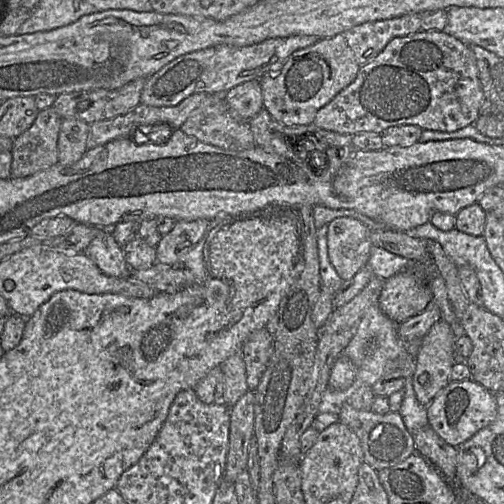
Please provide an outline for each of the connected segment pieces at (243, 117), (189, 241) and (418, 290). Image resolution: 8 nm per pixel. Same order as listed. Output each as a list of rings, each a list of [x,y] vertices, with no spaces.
[[[258,80],[240,84],[225,93],[230,115],[238,121],[249,122],[263,108],[263,96]]]
[[[207,219],[176,221],[173,229],[162,236],[155,247],[157,263],[181,266],[187,253],[204,236],[209,225]]]
[[[411,271],[385,279],[378,297],[381,311],[396,323],[422,312],[431,301],[430,291]]]

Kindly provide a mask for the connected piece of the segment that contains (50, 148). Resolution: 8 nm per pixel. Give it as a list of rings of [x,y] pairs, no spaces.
[[[52,107],[39,110],[33,124],[13,139],[10,178],[29,177],[58,162],[57,141],[62,121]]]

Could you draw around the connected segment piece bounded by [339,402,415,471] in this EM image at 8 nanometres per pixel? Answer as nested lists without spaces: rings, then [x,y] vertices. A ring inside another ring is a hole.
[[[346,402],[339,413],[339,421],[357,435],[364,461],[376,471],[395,466],[415,452],[414,437],[398,412],[378,414],[372,410],[362,411]]]

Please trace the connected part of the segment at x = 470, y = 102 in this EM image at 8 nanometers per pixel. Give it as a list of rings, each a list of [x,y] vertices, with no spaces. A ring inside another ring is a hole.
[[[419,31],[391,39],[377,57],[361,66],[355,80],[320,108],[313,123],[341,133],[381,133],[397,125],[417,125],[422,130],[451,132],[474,124],[486,100],[478,77],[476,59],[470,47],[444,31]]]

